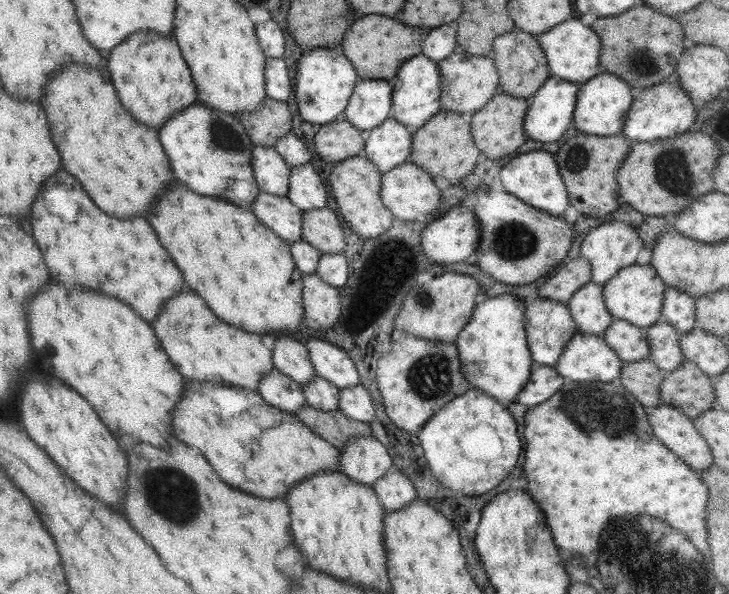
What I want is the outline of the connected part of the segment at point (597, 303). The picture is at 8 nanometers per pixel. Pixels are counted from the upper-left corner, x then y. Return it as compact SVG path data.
M591 281L575 290L565 305L579 333L601 336L613 321L603 302L602 285Z

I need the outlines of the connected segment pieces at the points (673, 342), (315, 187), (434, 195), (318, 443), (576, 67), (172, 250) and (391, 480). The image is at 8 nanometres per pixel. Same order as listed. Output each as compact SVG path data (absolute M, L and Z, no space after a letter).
M665 320L653 322L646 329L649 346L647 358L662 372L675 370L684 360L677 341L677 331Z
M309 163L290 167L285 196L293 206L301 211L321 209L327 206L325 186L317 175L317 168Z
M409 161L395 166L389 172L381 173L379 198L382 206L385 206L394 218L407 220L433 212L439 206L441 196L439 189L433 186L431 178L427 171Z
M199 382L199 390L185 390L181 402L175 404L173 412L173 434L183 444L197 448L199 454L213 466L219 480L237 486L237 490L265 500L283 500L287 490L317 472L339 471L340 449L336 449L310 428L307 428L294 414L289 414L267 404L255 390L239 386L214 385Z
M567 19L536 37L539 48L545 55L549 76L579 85L601 73L601 66L597 64L597 56L599 56L599 48L601 48L599 38L595 31L585 24L587 22L583 22L583 20Z
M175 180L171 184L171 190L159 196L157 202L151 206L147 222L155 230L161 246L169 252L171 260L183 274L189 290L203 298L209 310L215 312L221 322L260 336L293 334L303 323L302 275L296 270L287 243L259 222L251 210L244 210L225 200L195 196Z
M393 467L371 485L379 503L386 512L395 512L416 498L416 490L410 480Z

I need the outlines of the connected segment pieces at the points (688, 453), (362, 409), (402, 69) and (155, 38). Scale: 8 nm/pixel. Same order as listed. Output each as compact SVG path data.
M660 404L649 410L649 424L655 438L663 442L675 456L685 460L691 470L701 470L711 464L711 452L703 438L695 432L691 420L687 420L679 410Z
M361 384L351 388L338 389L337 410L347 418L357 422L369 423L375 419L375 407L371 395Z
M419 53L407 58L399 68L391 82L391 113L389 118L395 119L413 134L423 126L429 118L440 110L439 71L437 64Z
M151 32L131 34L131 38L127 38L123 44L115 46L109 52L107 68L125 110L149 128L161 128L173 114L191 106L197 100L195 86L179 54L179 48L167 36Z

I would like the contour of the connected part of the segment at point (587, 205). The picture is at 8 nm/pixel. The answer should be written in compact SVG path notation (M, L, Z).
M623 134L611 136L611 138L591 138L589 135L573 136L569 138L559 152L555 154L555 164L559 168L561 180L567 188L569 204L575 206L581 216L605 216L609 212L617 210L617 184L615 184L615 172L621 166L623 159L631 146L631 139Z

